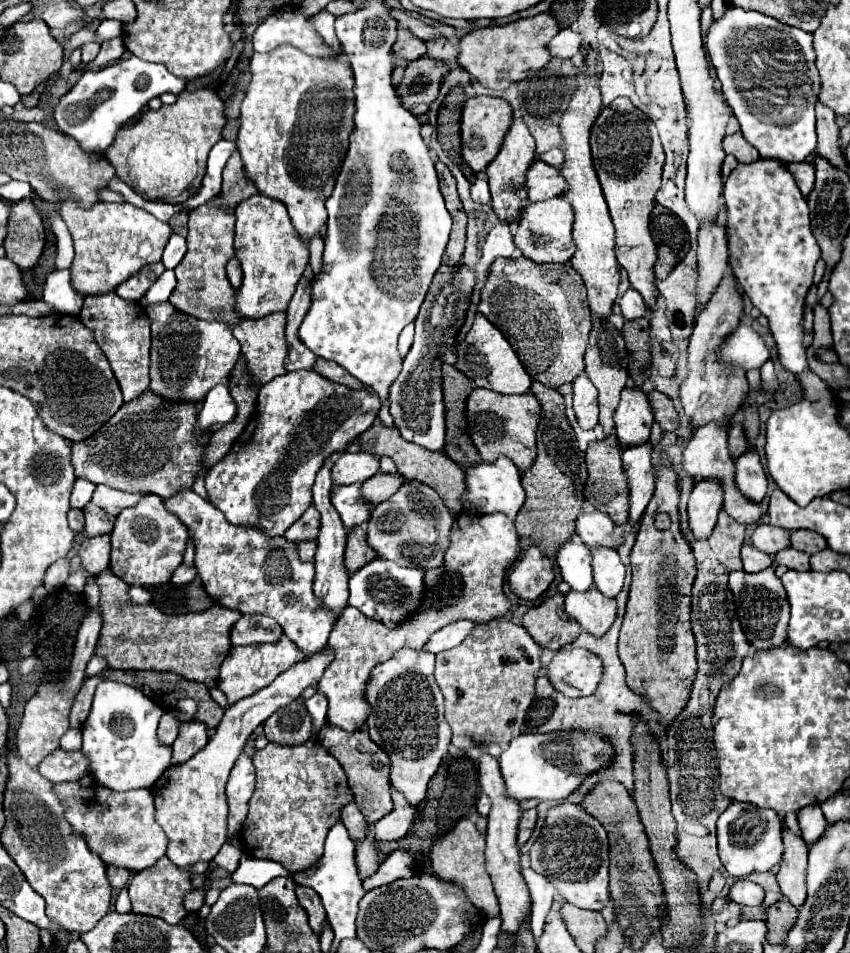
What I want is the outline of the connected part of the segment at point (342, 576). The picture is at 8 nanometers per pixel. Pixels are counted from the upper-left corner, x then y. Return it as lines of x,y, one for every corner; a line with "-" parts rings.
317,549
315,555
315,597
335,613
341,613
347,607
347,581
349,573
343,565
345,549

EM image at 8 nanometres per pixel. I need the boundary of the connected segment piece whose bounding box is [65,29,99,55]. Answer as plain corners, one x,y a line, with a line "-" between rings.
81,29
81,31
75,33
75,35
71,37
71,41
65,45
65,55
69,55
75,47
85,45
87,41
99,41
99,37
97,37
97,33
91,31
91,29

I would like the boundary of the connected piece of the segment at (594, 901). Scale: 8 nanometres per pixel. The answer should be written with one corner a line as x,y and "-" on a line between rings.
561,803
549,809
541,837
531,847
531,869
547,877
565,901
601,911
609,903
609,843
607,833
597,819
587,815
575,803

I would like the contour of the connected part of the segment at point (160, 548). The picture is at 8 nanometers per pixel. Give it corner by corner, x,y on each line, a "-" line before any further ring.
143,495
137,505
123,509
111,531
111,565
109,569
127,585
151,587
169,583
173,571
183,563
187,549
187,527
167,511
159,495

